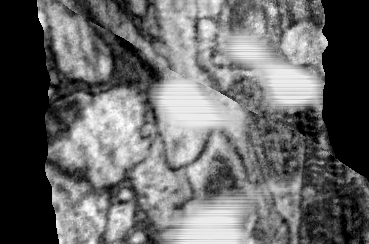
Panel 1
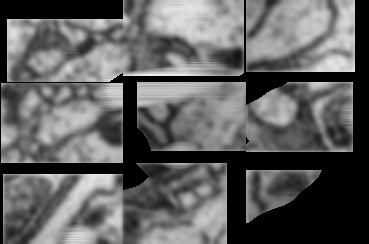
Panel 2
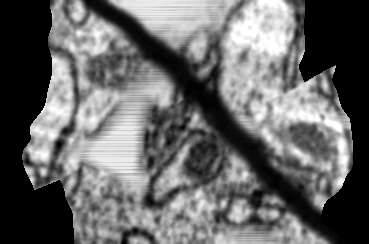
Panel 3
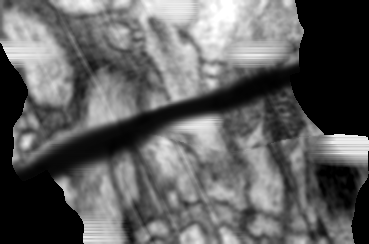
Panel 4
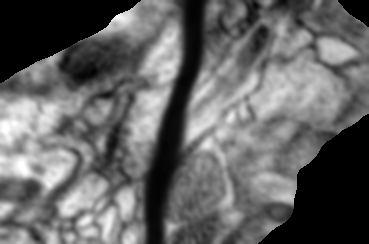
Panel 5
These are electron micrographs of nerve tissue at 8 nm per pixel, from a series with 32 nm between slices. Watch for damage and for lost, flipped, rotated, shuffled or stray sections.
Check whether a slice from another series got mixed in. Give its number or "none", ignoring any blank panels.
3

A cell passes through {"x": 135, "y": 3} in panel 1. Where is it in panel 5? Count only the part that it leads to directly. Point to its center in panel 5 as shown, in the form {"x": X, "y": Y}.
{"x": 236, "y": 9}

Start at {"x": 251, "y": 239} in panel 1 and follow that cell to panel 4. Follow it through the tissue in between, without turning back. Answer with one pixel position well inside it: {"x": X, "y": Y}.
{"x": 230, "y": 188}

